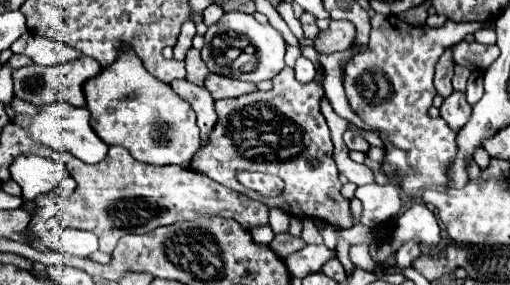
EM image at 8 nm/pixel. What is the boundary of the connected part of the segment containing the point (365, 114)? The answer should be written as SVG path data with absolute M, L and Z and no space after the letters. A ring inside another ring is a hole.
M370 17L370 47L366 53L356 55L350 67L344 71L344 89L352 111L370 127L380 129L380 137L386 143L384 171L400 177L402 191L410 199L410 209L398 219L396 235L402 239L418 239L428 249L440 243L440 227L432 211L426 209L418 191L426 187L448 187L446 169L456 153L456 131L448 127L441 117L428 117L436 89L432 85L434 67L448 45L460 43L466 35L478 29L494 29L494 21L470 21L454 23L446 21L442 27L414 27L404 23L400 17Z

